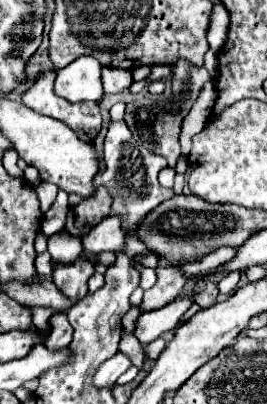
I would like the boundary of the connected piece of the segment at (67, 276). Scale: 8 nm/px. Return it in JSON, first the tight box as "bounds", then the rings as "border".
{"bounds":[53,262,93,300],"border":[[[73,262],[69,266],[57,264],[53,268],[53,282],[67,298],[81,300],[87,296],[87,280],[93,274],[93,262]]]}

